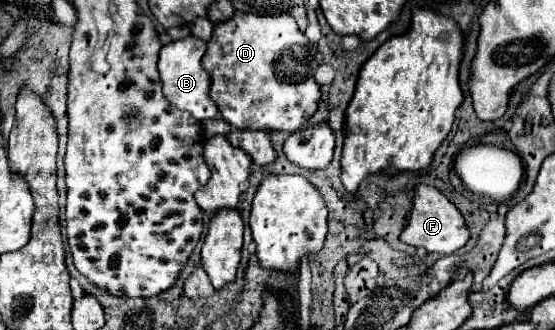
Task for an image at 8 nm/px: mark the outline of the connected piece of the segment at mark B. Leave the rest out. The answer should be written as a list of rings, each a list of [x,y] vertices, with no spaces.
[[[186,36],[182,40],[174,40],[160,50],[158,60],[158,72],[162,80],[162,88],[166,98],[170,98],[172,106],[178,106],[180,110],[190,112],[198,120],[208,120],[218,116],[218,106],[210,100],[210,74],[202,66],[202,56],[206,52],[206,42],[196,36]]]

